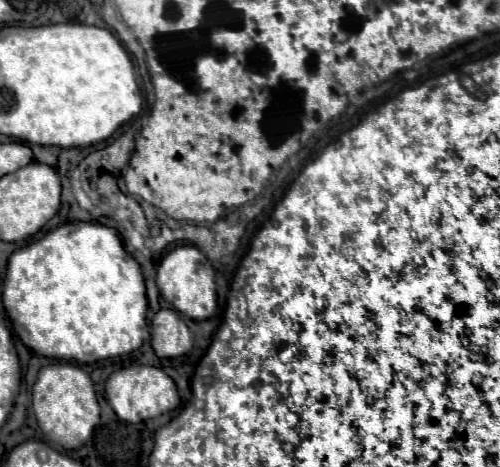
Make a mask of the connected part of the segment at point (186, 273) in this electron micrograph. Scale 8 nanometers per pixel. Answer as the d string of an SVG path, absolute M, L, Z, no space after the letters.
M177 246L161 260L157 270L157 286L161 296L187 318L207 320L215 314L217 308L215 270L205 258L205 254L195 246Z

